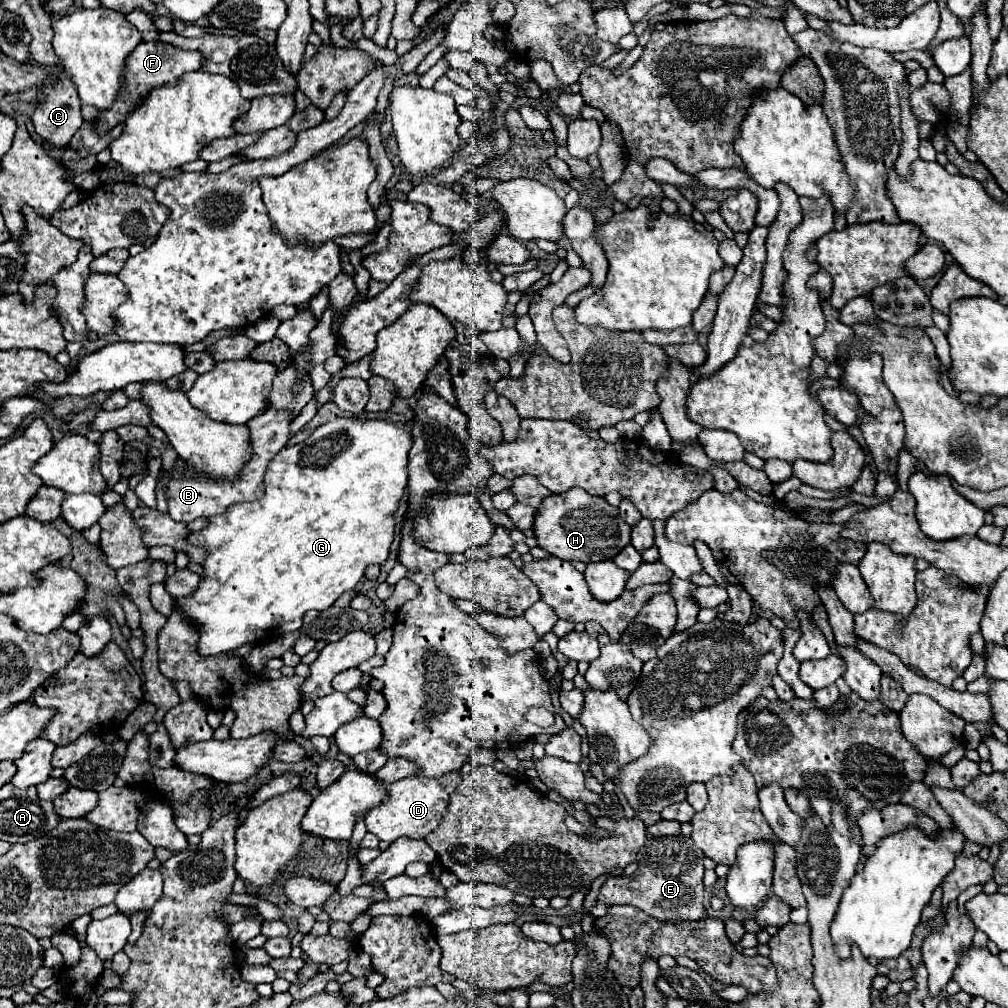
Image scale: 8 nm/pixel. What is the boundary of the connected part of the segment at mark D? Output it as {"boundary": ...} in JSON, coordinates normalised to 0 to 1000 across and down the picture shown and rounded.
{"boundary":[[[444,765],[442,769],[437,769],[431,773],[421,773],[419,769],[411,769],[389,777],[385,781],[387,793],[371,801],[369,805],[365,805],[361,811],[365,824],[385,836],[391,836],[395,830],[421,832],[427,824],[435,820],[446,797],[446,789],[452,785],[454,777],[458,777],[458,765]]]}

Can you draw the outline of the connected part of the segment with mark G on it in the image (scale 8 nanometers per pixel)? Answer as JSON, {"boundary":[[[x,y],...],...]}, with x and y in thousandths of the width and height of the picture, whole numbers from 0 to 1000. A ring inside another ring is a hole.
{"boundary":[[[335,414],[327,420],[321,420],[312,426],[312,430],[294,441],[282,443],[268,459],[262,471],[262,491],[256,497],[250,499],[234,499],[224,507],[224,511],[214,511],[208,515],[208,521],[202,523],[200,527],[190,529],[187,535],[192,541],[204,543],[206,545],[206,555],[202,557],[202,576],[196,580],[194,588],[190,592],[181,592],[175,594],[175,604],[183,604],[187,614],[196,618],[198,622],[198,636],[196,636],[196,646],[198,650],[216,650],[224,648],[230,644],[240,642],[242,638],[256,638],[262,634],[262,630],[282,630],[288,626],[294,626],[300,620],[300,612],[304,606],[313,604],[321,606],[331,596],[343,588],[353,584],[353,580],[359,576],[363,563],[367,561],[379,561],[385,555],[387,541],[391,535],[391,509],[395,507],[397,495],[401,493],[401,485],[405,481],[405,447],[409,443],[409,432],[407,432],[407,422],[409,418],[403,420],[389,420],[381,416],[355,416],[355,414]]]}

